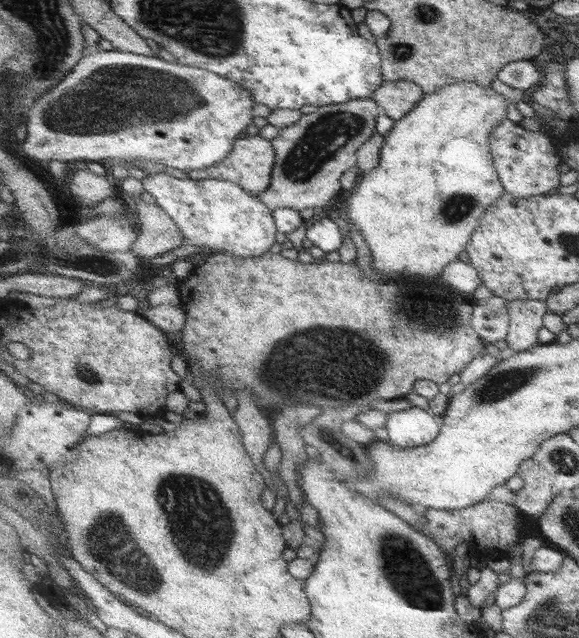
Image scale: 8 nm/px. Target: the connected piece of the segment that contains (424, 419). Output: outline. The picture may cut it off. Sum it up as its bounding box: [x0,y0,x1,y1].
[387,406,443,448]

